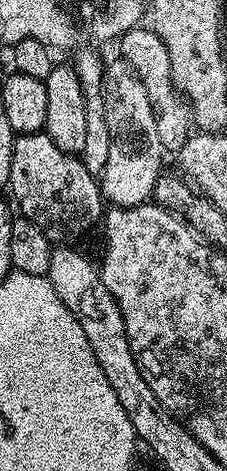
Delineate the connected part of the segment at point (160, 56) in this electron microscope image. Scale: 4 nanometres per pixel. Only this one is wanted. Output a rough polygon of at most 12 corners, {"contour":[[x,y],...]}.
{"contour":[[146,25],[117,39],[149,92],[163,149],[177,152],[193,115],[169,48]]}

